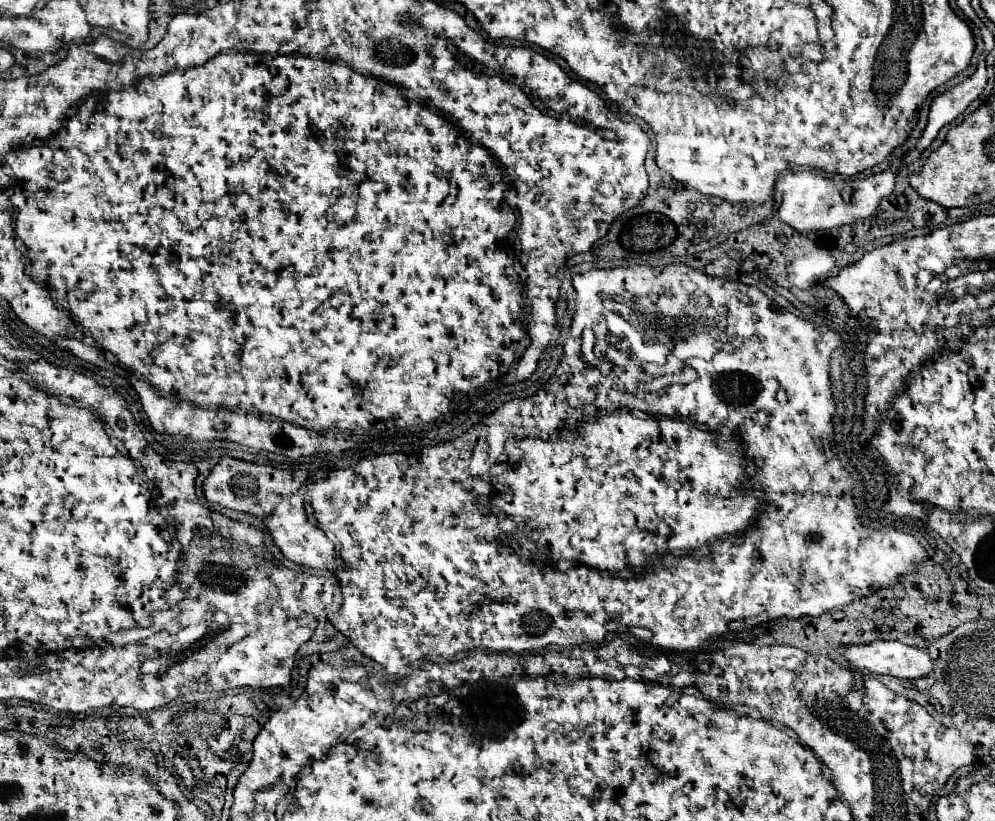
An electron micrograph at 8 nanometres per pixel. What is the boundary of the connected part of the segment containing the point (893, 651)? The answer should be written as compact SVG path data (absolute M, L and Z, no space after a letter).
M874 641L870 645L844 647L840 651L850 665L858 669L898 679L922 679L934 671L934 659L930 659L926 651L900 641Z

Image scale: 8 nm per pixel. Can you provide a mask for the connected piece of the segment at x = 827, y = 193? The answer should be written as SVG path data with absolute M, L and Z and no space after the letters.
M800 169L784 173L780 179L782 187L782 203L778 209L780 219L796 231L818 231L832 229L840 225L854 223L856 219L868 217L876 211L878 203L892 193L895 186L895 174L890 169L882 173L874 173L864 179L846 179L846 181L830 181L818 175L812 169Z

